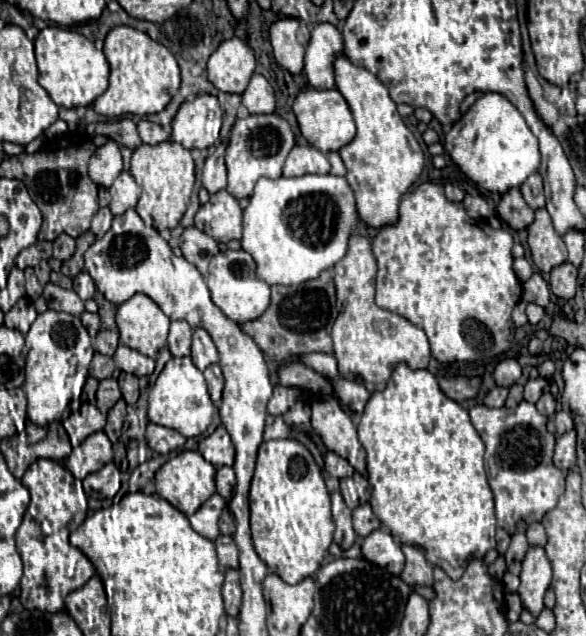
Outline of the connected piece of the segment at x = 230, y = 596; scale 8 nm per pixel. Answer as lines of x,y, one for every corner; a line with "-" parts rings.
226,570
224,586
222,586
224,608
228,616
238,616
242,606
242,590
240,590
240,574
238,570

